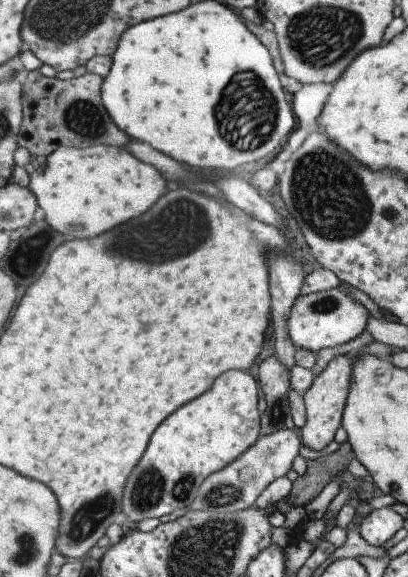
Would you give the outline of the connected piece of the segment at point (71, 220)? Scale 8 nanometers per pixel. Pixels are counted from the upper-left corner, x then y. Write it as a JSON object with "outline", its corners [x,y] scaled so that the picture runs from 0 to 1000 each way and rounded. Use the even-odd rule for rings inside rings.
{"outline":[[[147,255],[108,288],[88,291],[74,324],[113,367],[113,388],[181,412],[235,412],[270,402],[358,371],[417,333],[414,307],[385,286],[338,277],[311,255]]]}

